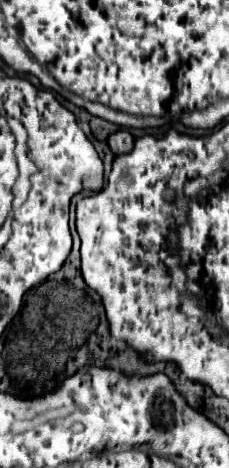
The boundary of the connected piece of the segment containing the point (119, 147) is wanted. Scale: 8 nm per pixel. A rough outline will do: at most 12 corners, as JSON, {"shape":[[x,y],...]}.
{"shape":[[116,131],[108,137],[114,155],[132,151],[134,137],[128,131]]}

